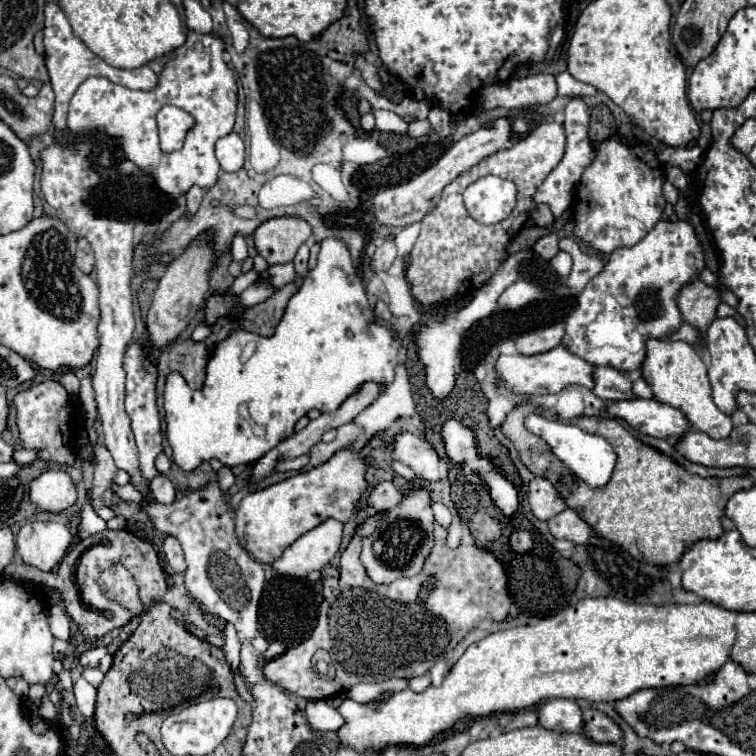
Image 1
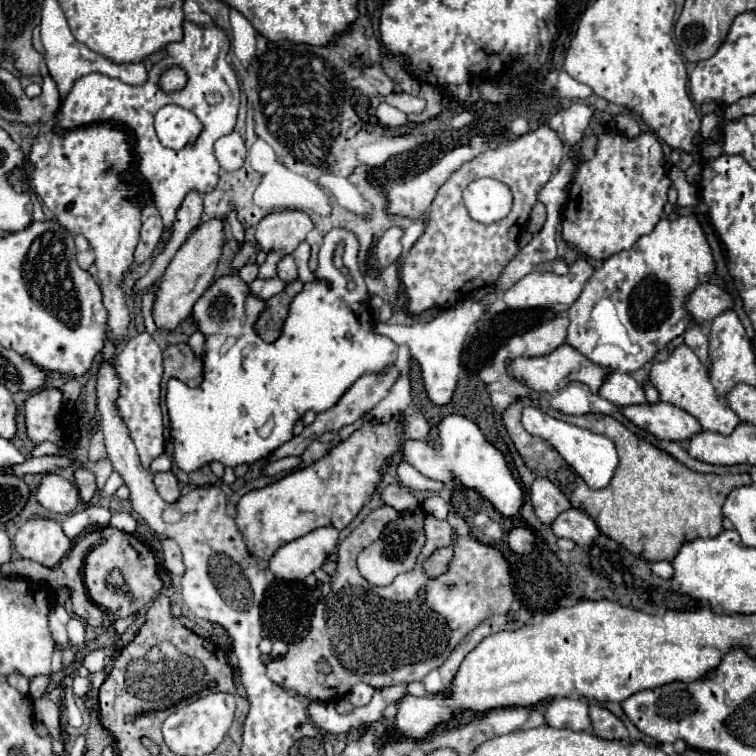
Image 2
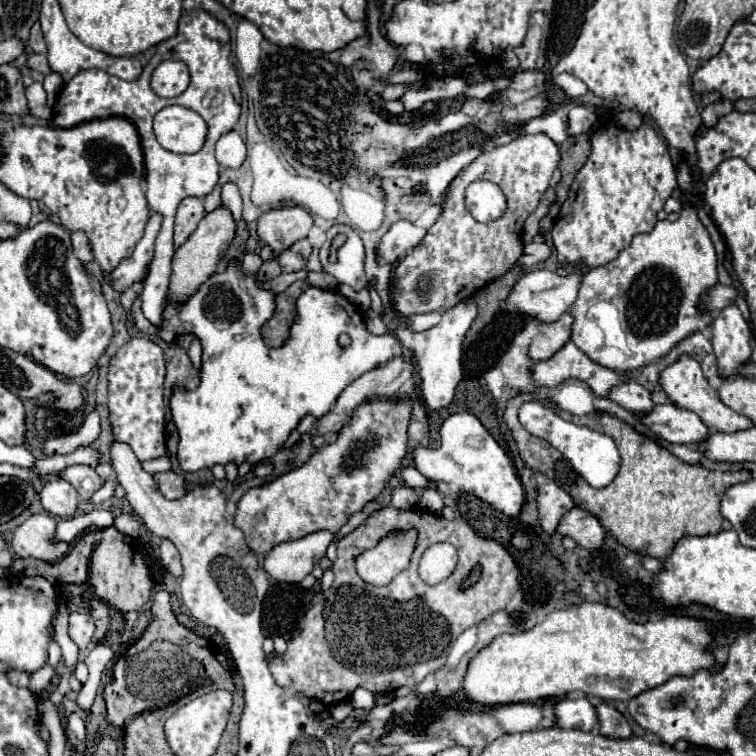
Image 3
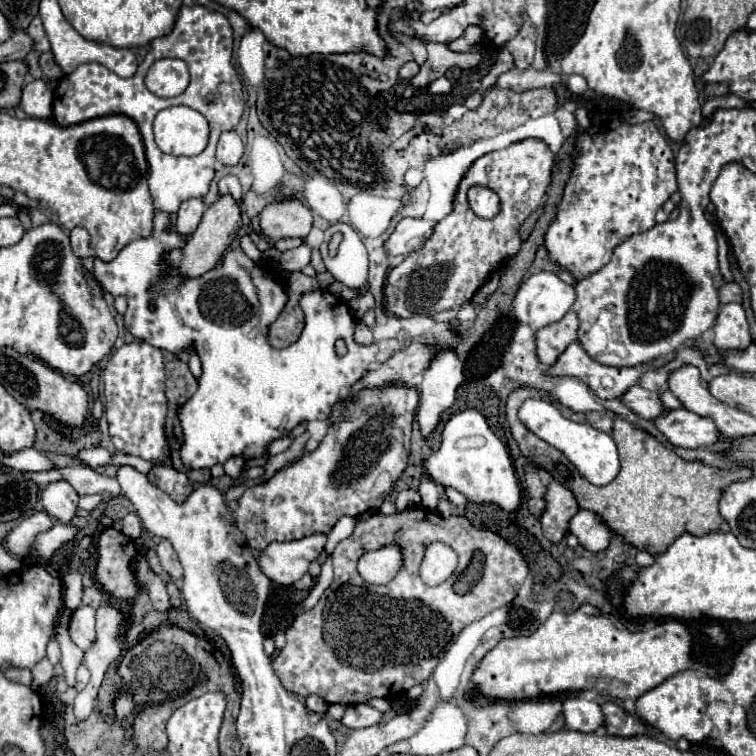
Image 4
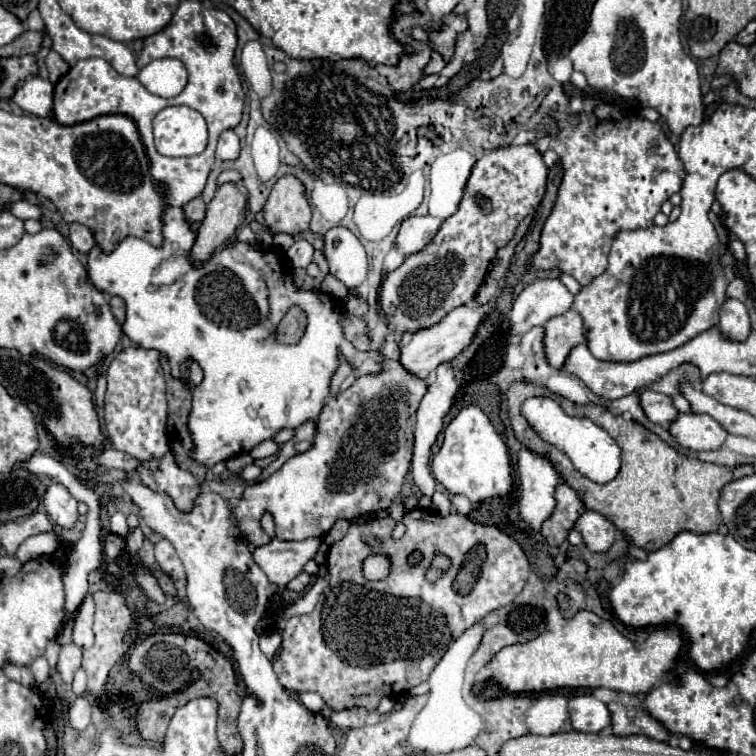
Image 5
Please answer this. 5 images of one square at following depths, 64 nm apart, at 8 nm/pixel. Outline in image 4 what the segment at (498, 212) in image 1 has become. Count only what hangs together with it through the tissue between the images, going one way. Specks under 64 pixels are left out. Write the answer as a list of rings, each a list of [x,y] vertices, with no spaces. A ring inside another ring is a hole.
[[[472,186],[468,190],[468,204],[478,218],[494,218],[500,212],[500,198],[488,186]]]

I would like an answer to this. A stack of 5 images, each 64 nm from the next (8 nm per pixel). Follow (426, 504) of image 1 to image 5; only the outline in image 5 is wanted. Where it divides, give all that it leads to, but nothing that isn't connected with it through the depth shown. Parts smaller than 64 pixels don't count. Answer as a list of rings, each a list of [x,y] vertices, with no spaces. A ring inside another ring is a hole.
[[[372,554],[364,560],[362,564],[362,572],[366,580],[384,580],[390,574],[390,558],[384,554]]]

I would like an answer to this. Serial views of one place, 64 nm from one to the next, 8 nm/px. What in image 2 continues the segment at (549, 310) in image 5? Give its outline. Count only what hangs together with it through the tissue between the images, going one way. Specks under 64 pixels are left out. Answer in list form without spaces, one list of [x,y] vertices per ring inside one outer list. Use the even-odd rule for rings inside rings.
[[[578,258],[576,262],[572,262],[570,272],[566,276],[556,276],[552,272],[532,272],[528,276],[524,276],[522,280],[518,280],[512,288],[508,288],[504,292],[502,300],[506,302],[506,306],[510,306],[514,310],[542,306],[542,308],[548,308],[552,312],[562,312],[574,304],[574,300],[580,296],[584,284],[588,282],[588,278],[592,274],[594,274],[594,266],[586,258]]]

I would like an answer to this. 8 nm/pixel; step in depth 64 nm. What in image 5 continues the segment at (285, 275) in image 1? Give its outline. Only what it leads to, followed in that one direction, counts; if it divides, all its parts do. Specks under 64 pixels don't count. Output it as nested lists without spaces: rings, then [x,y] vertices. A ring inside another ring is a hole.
[[[296,240],[290,250],[284,252],[286,262],[290,262],[290,268],[306,268],[312,262],[312,244],[306,240]]]

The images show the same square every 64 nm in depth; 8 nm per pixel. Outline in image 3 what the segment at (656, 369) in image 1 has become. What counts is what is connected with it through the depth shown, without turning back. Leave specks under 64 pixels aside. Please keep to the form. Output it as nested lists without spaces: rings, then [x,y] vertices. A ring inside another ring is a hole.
[[[682,354],[674,364],[666,366],[662,372],[660,372],[660,388],[666,392],[666,396],[678,404],[680,408],[686,408],[686,410],[692,410],[694,414],[700,416],[700,420],[712,430],[712,432],[738,432],[738,430],[744,430],[744,428],[752,428],[754,424],[740,416],[738,412],[734,412],[732,408],[728,408],[718,396],[716,396],[716,390],[710,386],[710,382],[704,378],[702,374],[702,368],[700,364],[688,356],[688,354]]]

